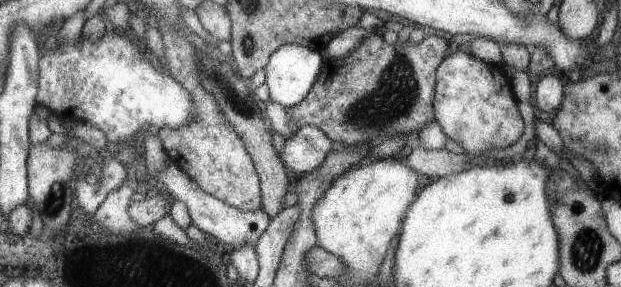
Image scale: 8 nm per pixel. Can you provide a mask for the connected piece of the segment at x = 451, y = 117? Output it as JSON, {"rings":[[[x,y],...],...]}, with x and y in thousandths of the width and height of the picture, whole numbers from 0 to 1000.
{"rings":[[[742,178],[713,202],[704,237],[697,376],[699,415],[713,467],[758,540],[823,509],[842,453],[831,341],[823,328],[820,279],[804,244],[804,226],[781,223]]]}

